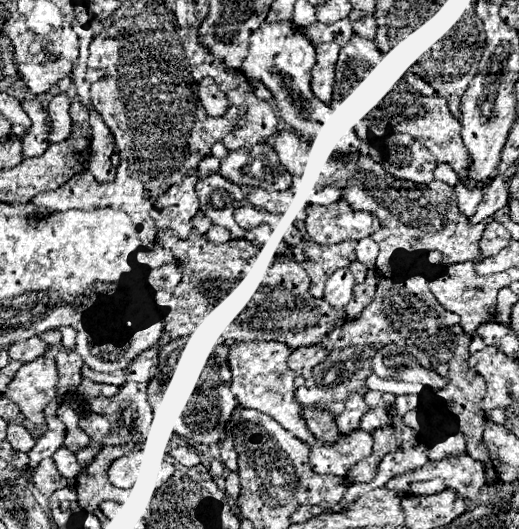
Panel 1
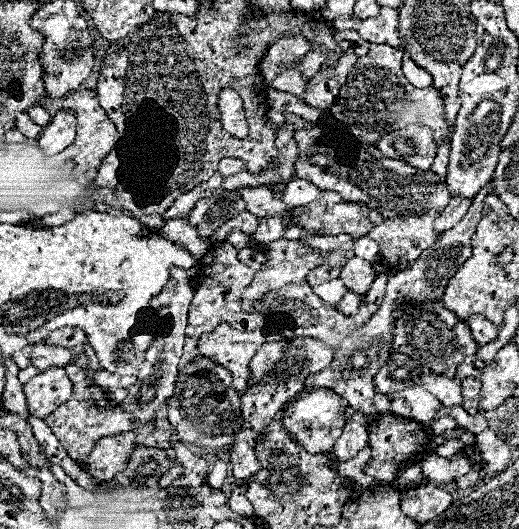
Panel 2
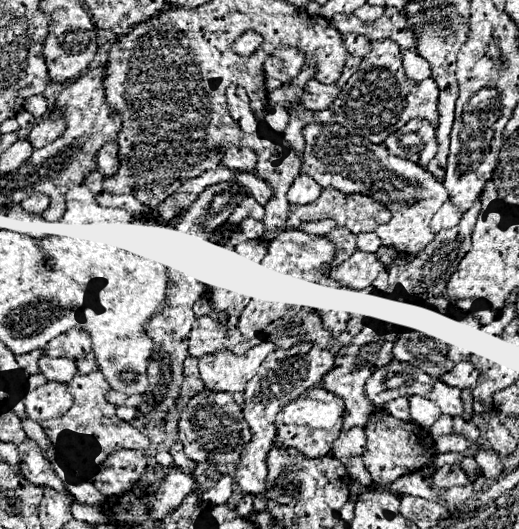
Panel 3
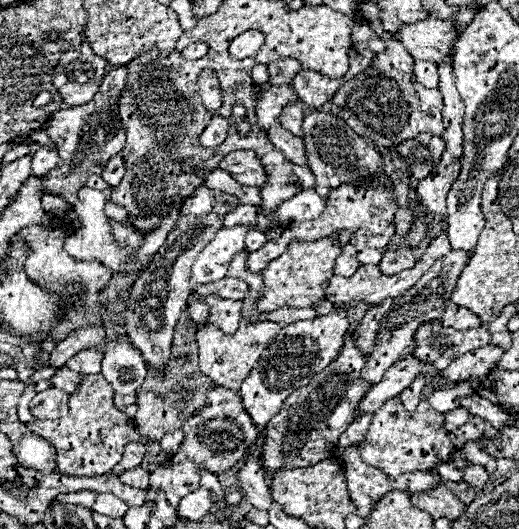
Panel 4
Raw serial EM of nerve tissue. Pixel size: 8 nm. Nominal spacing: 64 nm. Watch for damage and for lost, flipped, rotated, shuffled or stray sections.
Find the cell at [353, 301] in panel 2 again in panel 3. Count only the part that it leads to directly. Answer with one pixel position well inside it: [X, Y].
[336, 321]

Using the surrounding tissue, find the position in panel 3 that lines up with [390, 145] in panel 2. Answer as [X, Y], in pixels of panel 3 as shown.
[391, 143]

